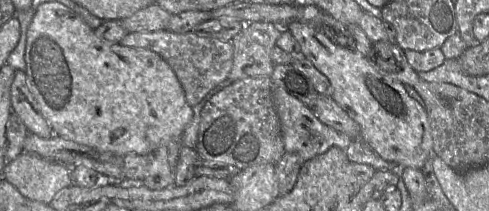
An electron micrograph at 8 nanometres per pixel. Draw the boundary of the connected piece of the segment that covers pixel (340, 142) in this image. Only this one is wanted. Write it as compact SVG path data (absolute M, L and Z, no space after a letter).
M272 83L272 95L276 112L280 121L285 152L297 154L304 162L327 152L332 147L346 150L356 140L335 131L323 124L312 112L284 89Z

